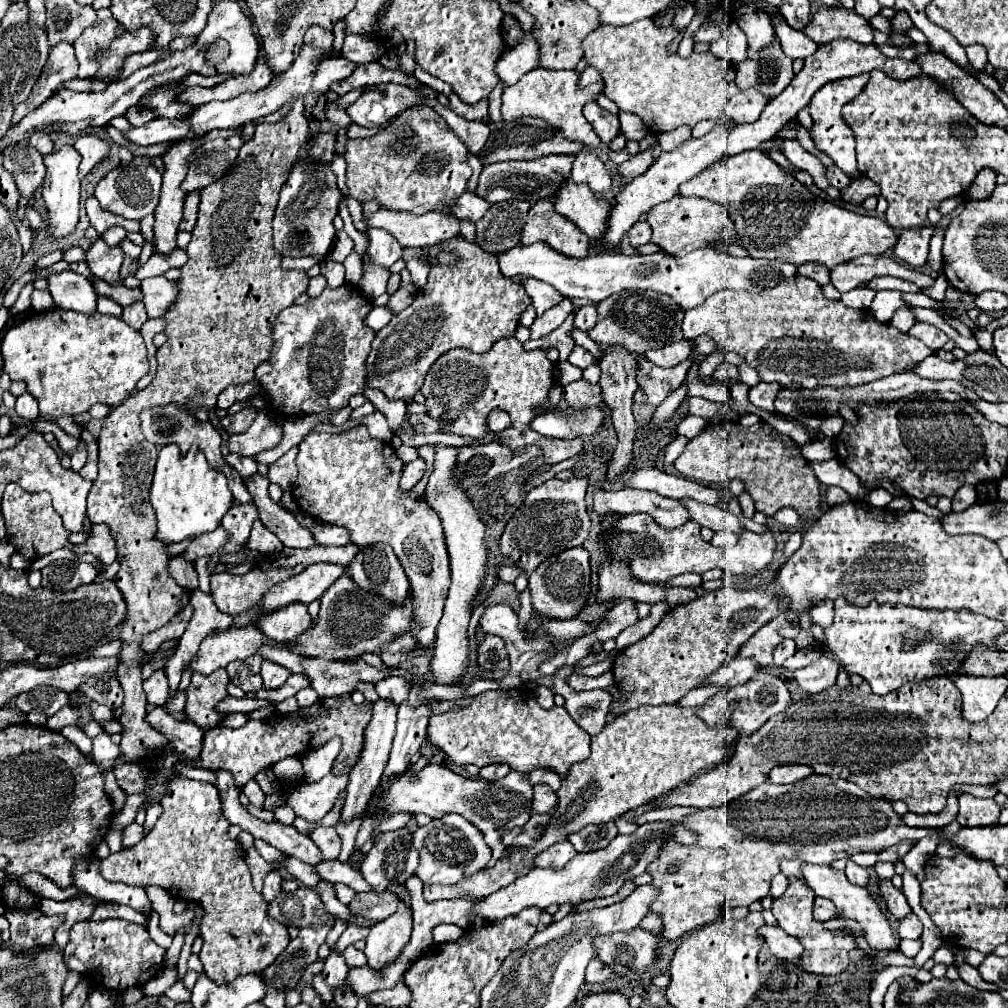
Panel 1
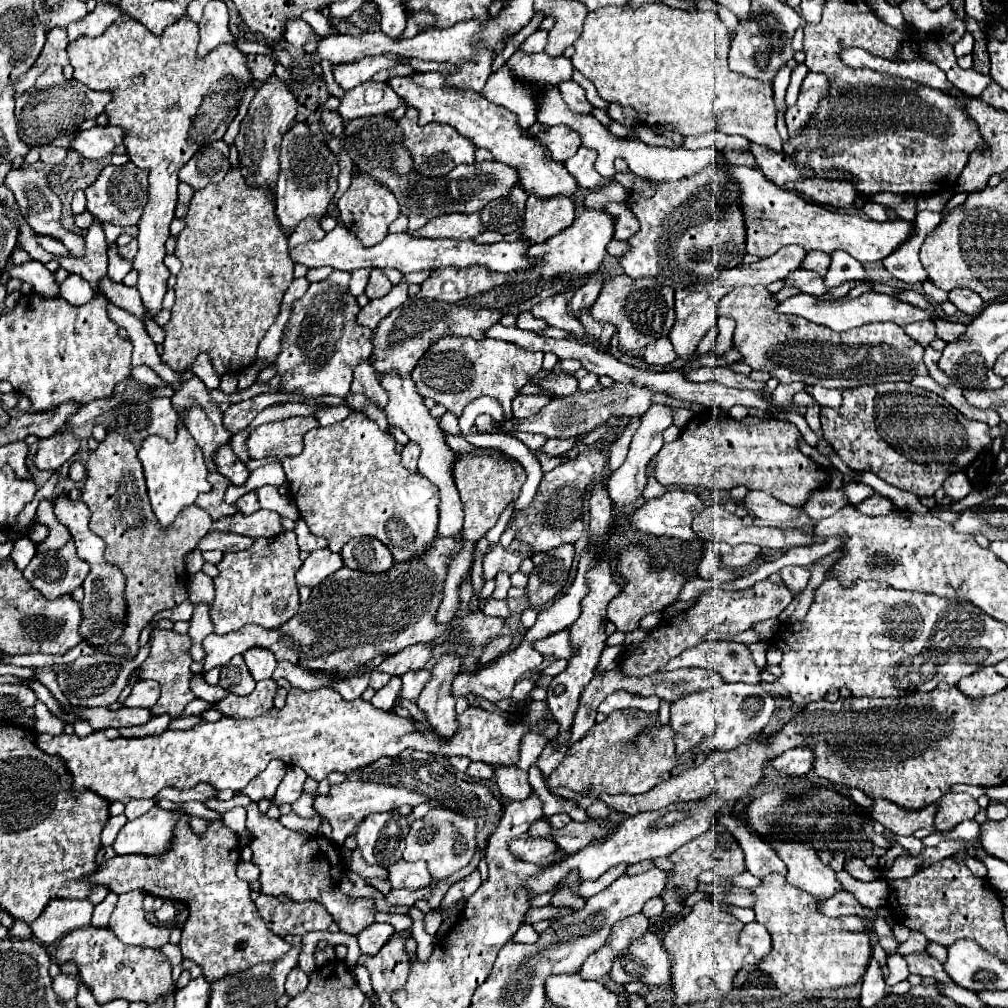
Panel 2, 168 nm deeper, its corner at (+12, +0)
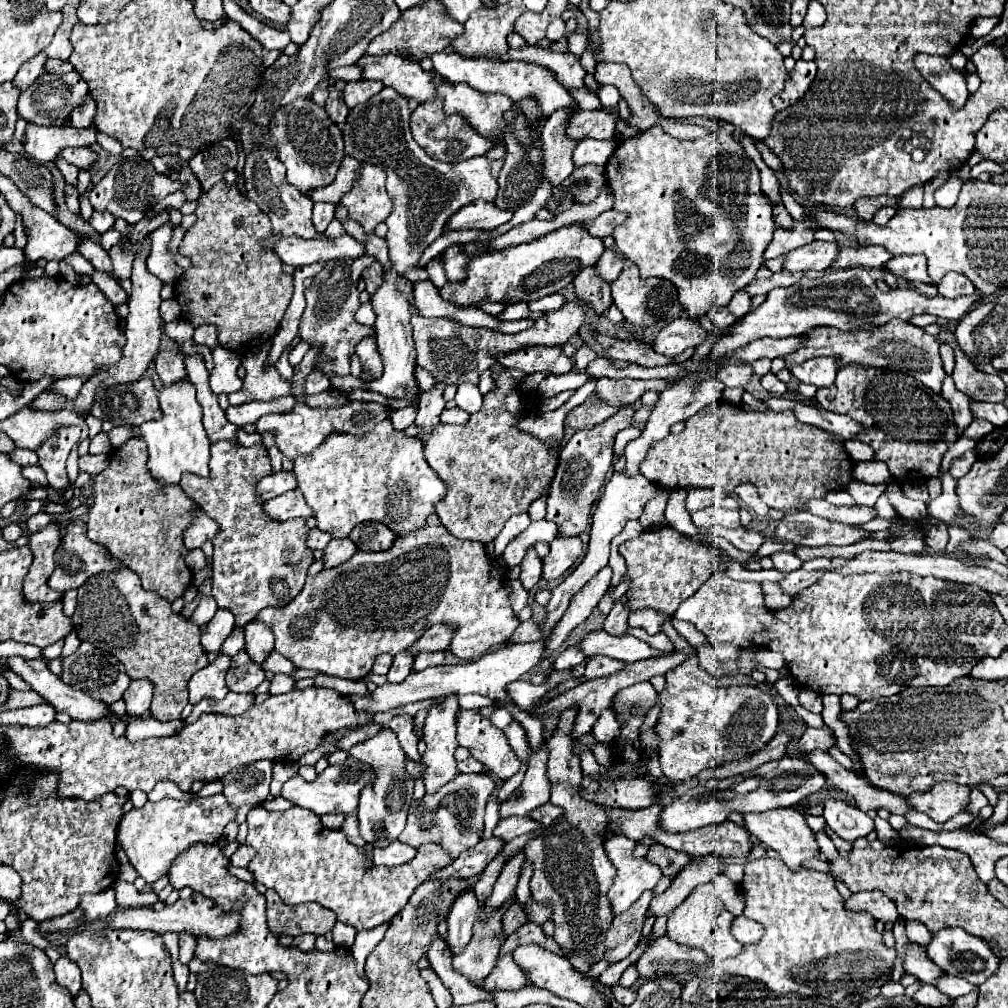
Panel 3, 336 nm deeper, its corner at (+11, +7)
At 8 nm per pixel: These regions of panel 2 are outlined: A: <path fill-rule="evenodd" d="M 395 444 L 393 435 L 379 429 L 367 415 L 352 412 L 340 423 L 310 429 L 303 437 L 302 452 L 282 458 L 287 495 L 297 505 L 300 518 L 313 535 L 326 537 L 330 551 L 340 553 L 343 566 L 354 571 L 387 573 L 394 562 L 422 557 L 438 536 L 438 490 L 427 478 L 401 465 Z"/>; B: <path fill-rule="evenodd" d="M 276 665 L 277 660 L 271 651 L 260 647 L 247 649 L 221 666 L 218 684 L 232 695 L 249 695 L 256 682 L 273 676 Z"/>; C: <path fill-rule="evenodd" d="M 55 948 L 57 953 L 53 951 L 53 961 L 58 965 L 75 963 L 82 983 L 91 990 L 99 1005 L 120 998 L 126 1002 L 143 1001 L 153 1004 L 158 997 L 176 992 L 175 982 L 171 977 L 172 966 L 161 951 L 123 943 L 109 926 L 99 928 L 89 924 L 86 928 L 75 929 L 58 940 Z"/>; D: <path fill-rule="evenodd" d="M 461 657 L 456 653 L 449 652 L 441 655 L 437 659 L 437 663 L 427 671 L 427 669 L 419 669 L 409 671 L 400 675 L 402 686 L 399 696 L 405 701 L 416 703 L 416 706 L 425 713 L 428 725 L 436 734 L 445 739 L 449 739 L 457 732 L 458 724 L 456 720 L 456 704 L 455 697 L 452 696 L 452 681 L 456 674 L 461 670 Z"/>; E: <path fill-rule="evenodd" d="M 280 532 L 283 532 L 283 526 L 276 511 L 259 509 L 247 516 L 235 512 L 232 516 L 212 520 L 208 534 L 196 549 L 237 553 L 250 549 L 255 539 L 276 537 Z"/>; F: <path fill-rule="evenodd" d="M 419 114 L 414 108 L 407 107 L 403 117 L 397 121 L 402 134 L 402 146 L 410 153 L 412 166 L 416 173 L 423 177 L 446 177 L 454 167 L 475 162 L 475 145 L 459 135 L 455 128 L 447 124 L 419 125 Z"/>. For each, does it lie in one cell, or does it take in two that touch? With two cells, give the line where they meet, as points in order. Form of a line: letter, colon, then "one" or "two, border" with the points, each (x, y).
A: two, border (340, 552), (342, 547), (351, 538), (366, 535), (376, 538), (388, 550), (394, 561)
B: two, border (242, 654), (241, 656), (250, 675), (256, 681)
C: one
D: two, border (428, 671), (429, 676), (416, 699), (416, 703)
E: two, border (208, 533), (213, 531), (234, 532), (251, 536), (254, 539)
F: one

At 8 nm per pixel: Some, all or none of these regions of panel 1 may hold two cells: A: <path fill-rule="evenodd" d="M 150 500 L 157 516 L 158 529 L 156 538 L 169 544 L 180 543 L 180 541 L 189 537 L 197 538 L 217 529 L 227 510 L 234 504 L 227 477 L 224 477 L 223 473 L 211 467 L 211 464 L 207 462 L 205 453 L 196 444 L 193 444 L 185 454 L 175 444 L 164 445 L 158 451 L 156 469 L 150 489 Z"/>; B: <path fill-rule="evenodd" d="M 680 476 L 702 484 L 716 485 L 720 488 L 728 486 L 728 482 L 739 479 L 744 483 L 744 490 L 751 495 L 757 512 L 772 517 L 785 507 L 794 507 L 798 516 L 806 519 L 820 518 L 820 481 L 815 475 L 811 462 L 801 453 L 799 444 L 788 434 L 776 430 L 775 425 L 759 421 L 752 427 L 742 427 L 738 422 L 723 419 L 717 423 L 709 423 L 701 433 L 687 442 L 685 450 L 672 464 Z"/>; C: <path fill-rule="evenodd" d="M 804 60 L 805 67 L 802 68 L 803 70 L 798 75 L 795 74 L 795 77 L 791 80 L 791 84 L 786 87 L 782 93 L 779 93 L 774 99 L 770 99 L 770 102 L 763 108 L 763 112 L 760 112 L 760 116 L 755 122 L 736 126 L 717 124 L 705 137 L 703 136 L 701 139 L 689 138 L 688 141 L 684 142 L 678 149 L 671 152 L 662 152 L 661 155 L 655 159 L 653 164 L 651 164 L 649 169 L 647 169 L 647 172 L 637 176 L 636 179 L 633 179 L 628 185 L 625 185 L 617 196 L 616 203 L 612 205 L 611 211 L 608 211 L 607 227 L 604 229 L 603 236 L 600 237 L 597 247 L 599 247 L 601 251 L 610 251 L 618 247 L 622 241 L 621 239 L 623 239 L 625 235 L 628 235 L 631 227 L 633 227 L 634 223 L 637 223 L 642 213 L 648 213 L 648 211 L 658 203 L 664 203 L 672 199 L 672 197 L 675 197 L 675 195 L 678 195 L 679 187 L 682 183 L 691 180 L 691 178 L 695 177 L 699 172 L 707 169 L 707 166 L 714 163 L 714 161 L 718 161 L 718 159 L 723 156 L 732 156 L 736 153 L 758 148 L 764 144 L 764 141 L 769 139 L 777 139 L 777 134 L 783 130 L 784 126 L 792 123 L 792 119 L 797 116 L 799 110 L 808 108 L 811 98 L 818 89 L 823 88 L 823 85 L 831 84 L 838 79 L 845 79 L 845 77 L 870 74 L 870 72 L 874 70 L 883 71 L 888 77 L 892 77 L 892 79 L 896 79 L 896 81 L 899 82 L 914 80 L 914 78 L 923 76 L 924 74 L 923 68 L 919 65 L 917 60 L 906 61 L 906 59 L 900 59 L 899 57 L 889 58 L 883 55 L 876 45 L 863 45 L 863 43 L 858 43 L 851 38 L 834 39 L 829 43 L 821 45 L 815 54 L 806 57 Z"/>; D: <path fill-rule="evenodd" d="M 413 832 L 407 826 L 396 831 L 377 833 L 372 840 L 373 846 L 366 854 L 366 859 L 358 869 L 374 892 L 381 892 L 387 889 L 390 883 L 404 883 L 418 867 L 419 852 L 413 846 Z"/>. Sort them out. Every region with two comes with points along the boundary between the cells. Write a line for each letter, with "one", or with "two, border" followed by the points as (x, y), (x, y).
A: one
B: one
C: one
D: one

